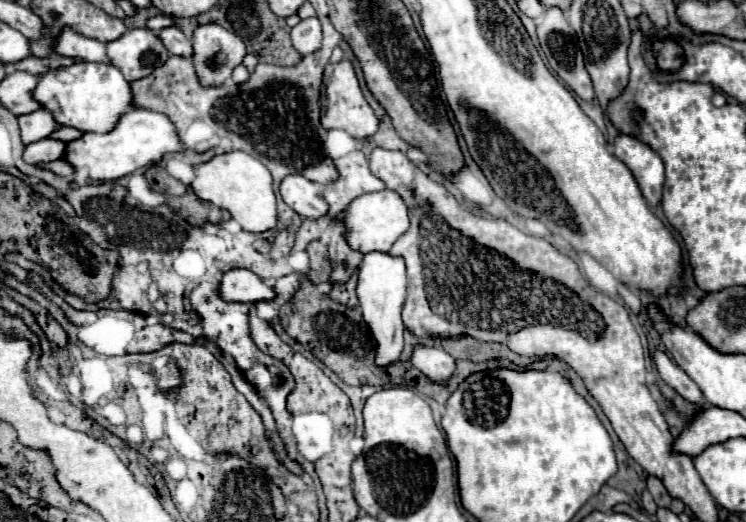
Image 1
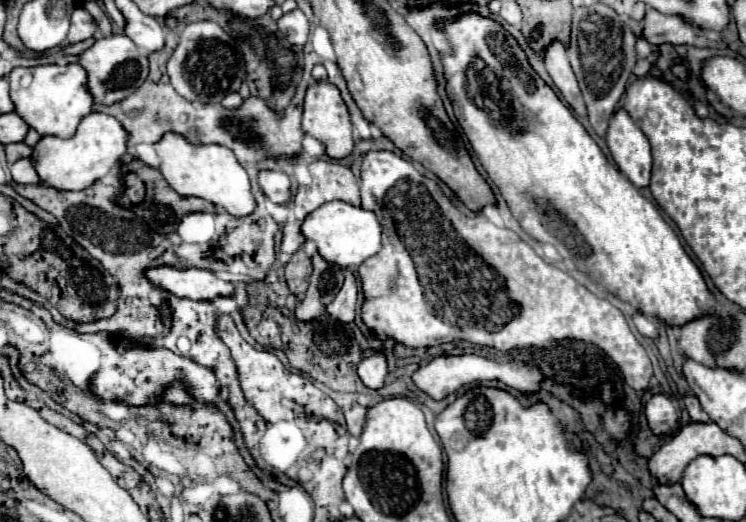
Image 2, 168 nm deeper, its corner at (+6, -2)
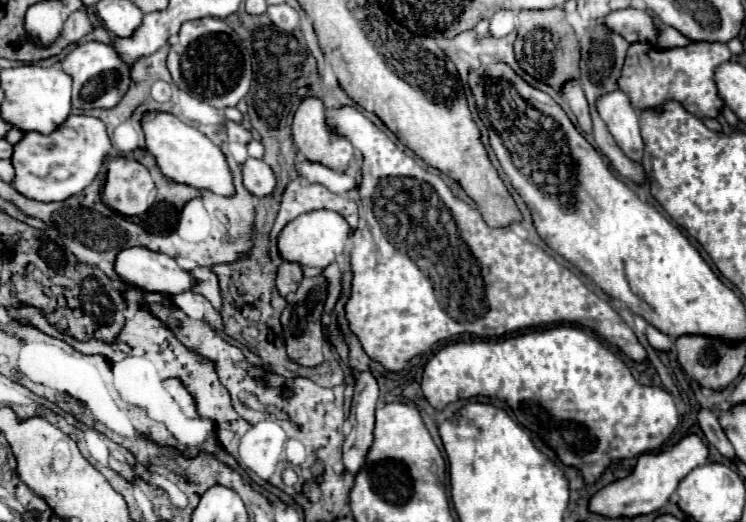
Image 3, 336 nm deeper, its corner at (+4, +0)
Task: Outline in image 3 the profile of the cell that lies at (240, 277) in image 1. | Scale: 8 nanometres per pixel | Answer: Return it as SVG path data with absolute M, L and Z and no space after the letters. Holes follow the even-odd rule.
M126 248L116 258L116 272L128 282L148 292L180 294L192 290L196 280L172 256L148 248Z

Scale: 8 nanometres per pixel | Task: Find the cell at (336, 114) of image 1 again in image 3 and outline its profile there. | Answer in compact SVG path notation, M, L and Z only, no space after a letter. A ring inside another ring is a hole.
M308 96L302 100L300 108L294 114L294 122L292 122L292 136L294 136L294 144L296 150L312 160L312 162L322 162L324 166L336 170L336 168L346 168L352 154L354 154L354 146L350 144L350 140L346 136L340 136L334 128L330 128L330 124L326 122L326 106L320 98Z

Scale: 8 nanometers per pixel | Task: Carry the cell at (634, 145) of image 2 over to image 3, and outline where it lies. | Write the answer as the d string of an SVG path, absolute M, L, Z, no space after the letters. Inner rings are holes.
M610 92L598 100L600 118L606 122L610 134L614 136L616 144L632 162L642 162L644 154L644 140L640 136L638 114L630 104L630 98L622 92Z

